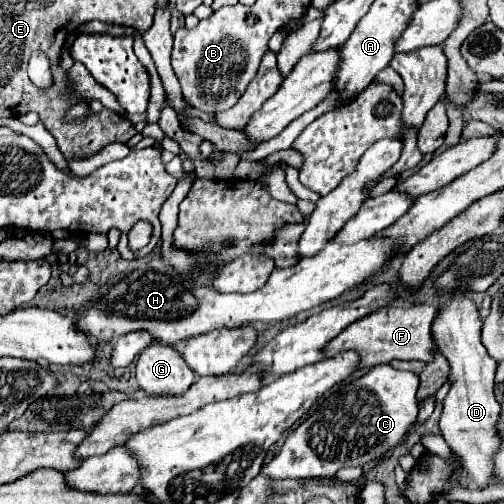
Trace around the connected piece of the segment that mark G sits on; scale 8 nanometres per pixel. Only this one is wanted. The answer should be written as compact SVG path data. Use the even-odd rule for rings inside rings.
M163 342L151 344L139 354L135 376L147 394L181 394L195 380L181 354Z

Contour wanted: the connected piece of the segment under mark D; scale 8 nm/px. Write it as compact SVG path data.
M469 298L445 302L433 322L433 338L439 342L439 352L451 364L451 390L443 400L443 414L439 420L441 434L451 450L459 456L471 480L485 488L493 484L495 454L501 448L503 434L497 430L501 404L495 398L495 370L497 362L489 356L481 342L481 316Z

